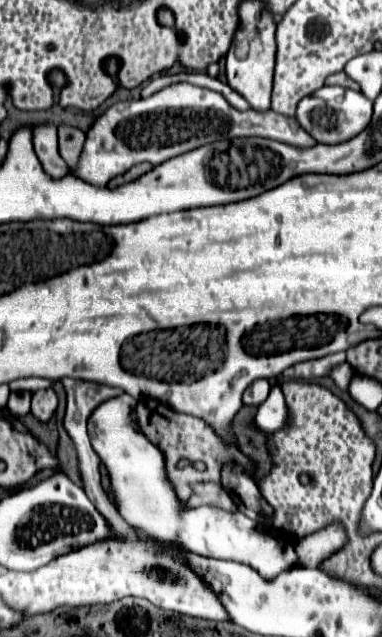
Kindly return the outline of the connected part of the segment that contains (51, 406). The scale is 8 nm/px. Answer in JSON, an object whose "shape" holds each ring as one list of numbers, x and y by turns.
{"shape":[[40,389,40,391,32,393,32,409,30,411,36,419,48,421,54,415,56,405,58,405,58,399,52,389]]}

